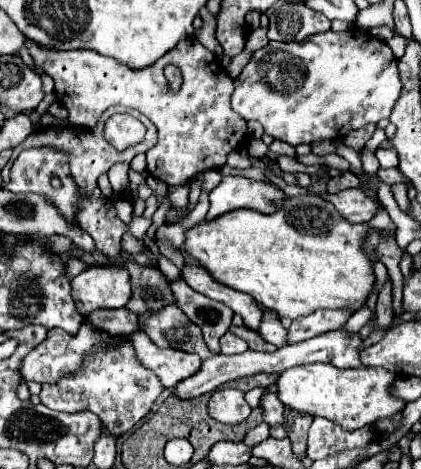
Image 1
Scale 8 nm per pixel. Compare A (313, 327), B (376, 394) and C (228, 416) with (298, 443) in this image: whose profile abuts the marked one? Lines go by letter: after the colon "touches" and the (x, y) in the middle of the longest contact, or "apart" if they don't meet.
A: apart
B: touches (307, 414)
C: apart

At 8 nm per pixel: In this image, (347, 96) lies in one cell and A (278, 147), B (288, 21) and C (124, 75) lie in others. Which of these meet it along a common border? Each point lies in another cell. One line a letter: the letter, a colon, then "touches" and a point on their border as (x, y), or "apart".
A: touches (285, 142)
B: touches (299, 41)
C: touches (231, 105)

